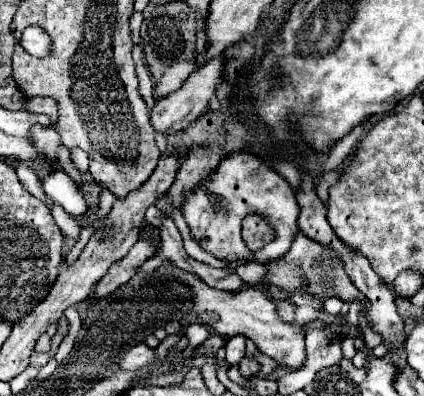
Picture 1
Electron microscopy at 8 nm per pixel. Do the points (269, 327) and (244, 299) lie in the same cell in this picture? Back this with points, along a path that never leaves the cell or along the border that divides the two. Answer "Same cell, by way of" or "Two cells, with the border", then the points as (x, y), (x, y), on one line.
Same cell, by way of (272, 321)

